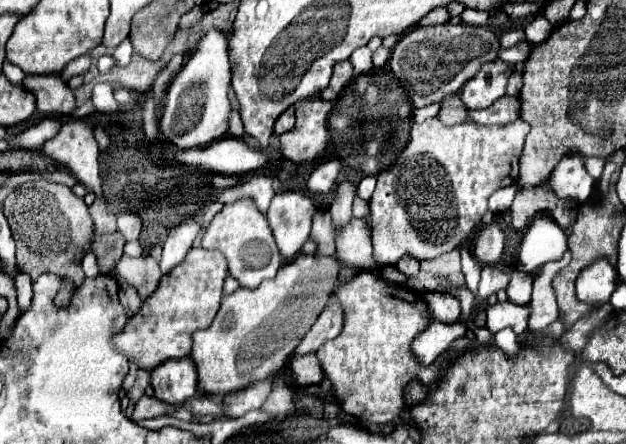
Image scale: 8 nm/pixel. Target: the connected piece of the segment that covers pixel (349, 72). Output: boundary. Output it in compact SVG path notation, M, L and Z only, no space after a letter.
M349 60L345 62L339 62L335 68L333 68L333 76L331 76L331 82L329 86L321 92L321 98L325 100L337 100L337 96L341 94L341 90L353 80L353 66Z

